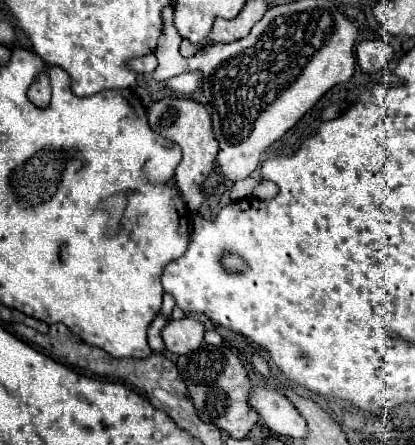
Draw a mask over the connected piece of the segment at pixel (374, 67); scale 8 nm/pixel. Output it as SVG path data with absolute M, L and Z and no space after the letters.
M362 41L356 47L358 63L364 73L378 73L382 71L394 57L394 51L384 41Z

